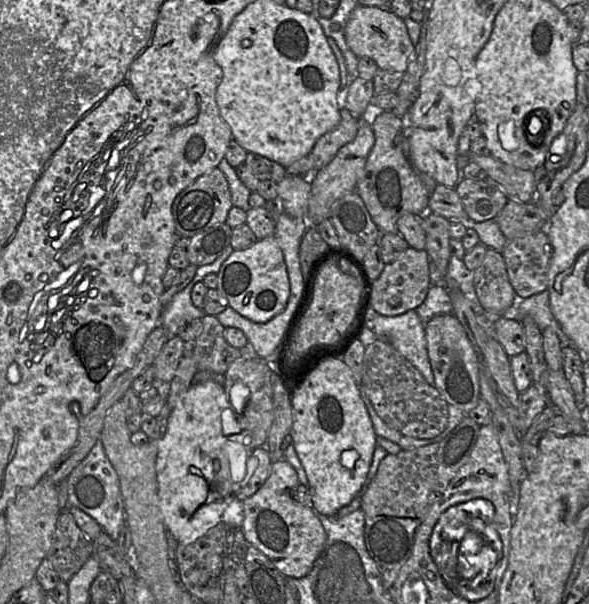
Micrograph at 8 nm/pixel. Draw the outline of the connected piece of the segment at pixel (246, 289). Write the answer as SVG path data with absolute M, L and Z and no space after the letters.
M274 235L258 239L250 247L234 250L223 262L217 273L217 290L226 298L228 305L241 316L255 323L266 323L280 314L290 295L290 283L283 252Z

